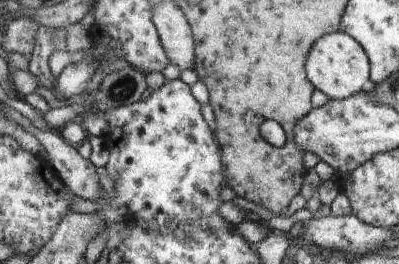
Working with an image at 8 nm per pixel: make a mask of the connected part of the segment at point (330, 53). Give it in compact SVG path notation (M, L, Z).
M342 31L320 37L309 52L306 69L311 83L334 100L344 100L370 87L371 62L366 49L350 33Z

